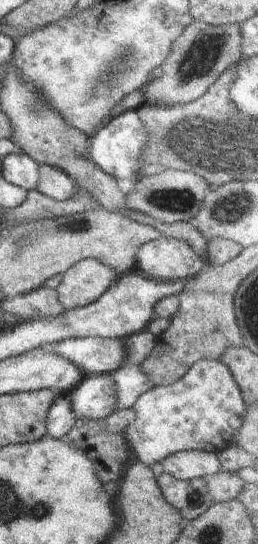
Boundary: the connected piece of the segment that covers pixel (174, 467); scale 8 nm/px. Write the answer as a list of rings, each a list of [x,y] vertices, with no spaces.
[[[203,450],[180,451],[167,456],[161,464],[164,473],[181,481],[204,478],[222,470],[216,453]]]

